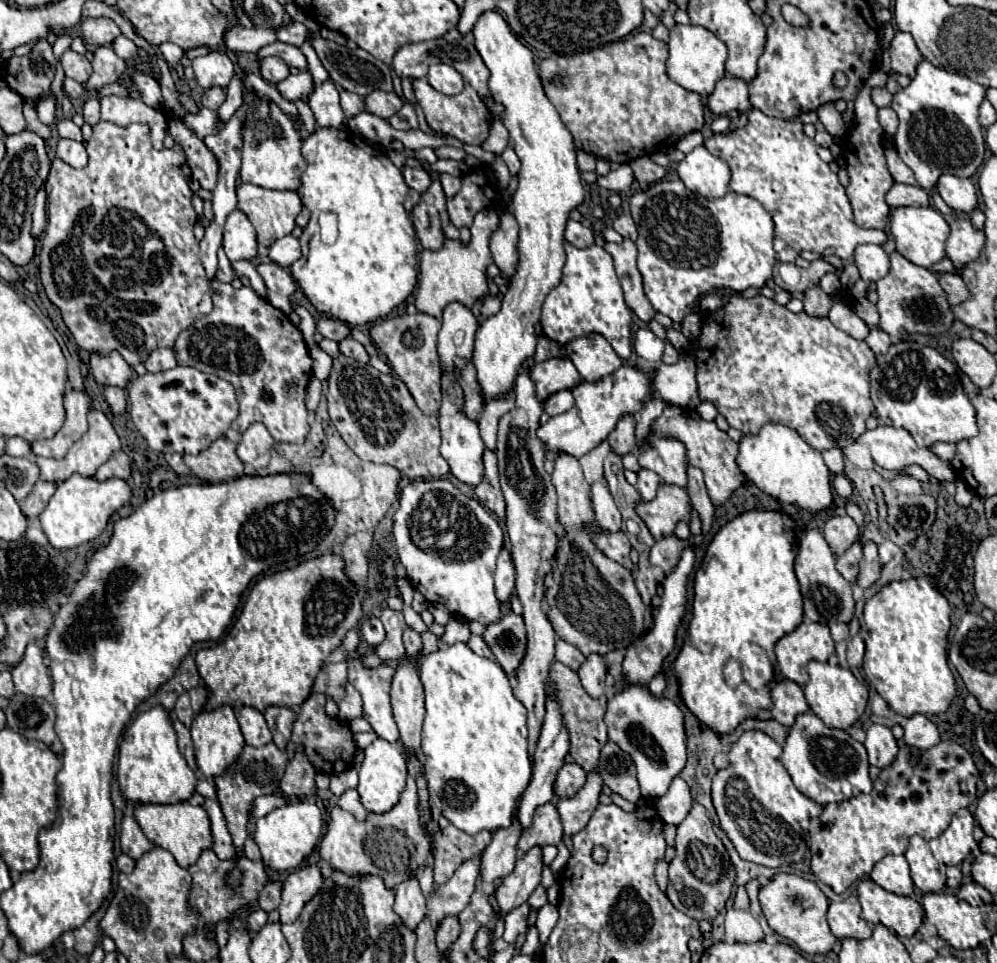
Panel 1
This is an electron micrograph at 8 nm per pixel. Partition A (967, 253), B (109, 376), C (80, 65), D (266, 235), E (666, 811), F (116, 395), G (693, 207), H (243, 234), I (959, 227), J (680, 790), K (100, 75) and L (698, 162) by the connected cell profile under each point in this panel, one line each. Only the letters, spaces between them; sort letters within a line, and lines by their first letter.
A I
B
C
D
E J
F
G
H
K
L

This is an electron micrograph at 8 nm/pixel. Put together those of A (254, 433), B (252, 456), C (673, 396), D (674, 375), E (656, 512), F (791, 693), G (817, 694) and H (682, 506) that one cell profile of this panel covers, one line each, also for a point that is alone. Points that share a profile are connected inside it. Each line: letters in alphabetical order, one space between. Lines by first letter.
A B
C D
E H
F
G

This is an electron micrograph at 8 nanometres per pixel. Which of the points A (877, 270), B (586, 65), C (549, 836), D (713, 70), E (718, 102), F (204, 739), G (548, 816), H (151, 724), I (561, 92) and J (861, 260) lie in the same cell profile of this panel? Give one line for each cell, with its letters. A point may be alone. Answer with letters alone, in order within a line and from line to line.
A J
B I
C G
D
E
F
H

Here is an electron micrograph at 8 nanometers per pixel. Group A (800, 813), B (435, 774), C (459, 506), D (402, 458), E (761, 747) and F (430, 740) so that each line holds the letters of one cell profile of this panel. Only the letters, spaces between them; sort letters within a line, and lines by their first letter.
A E
B F
C
D

